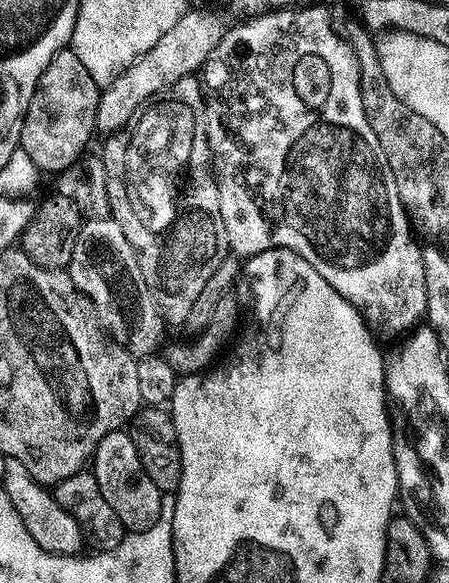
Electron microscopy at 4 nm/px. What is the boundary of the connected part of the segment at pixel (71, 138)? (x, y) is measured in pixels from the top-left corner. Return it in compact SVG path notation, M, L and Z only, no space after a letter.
M69 47L53 57L34 91L23 117L20 148L32 159L40 172L56 172L76 160L95 133L96 105L100 88L93 83L76 53Z

